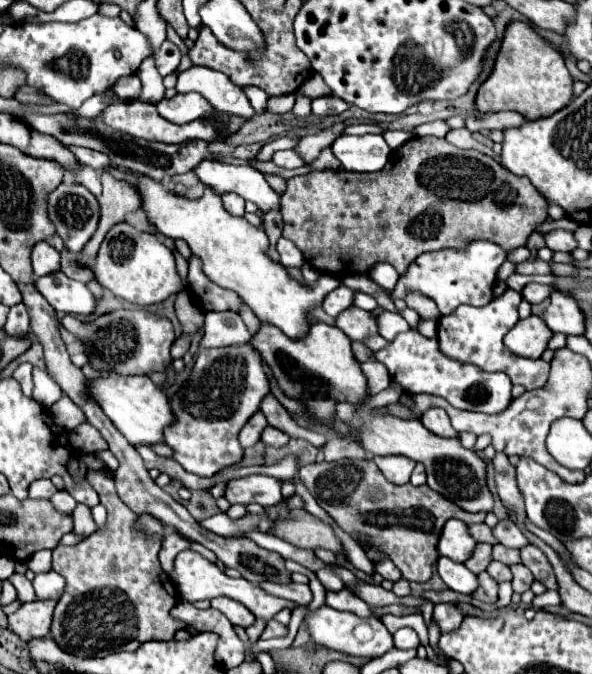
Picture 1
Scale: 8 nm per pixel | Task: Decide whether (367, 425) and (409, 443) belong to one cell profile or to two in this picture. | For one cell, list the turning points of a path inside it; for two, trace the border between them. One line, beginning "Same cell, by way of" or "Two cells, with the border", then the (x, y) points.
Same cell, by way of (388, 437)

